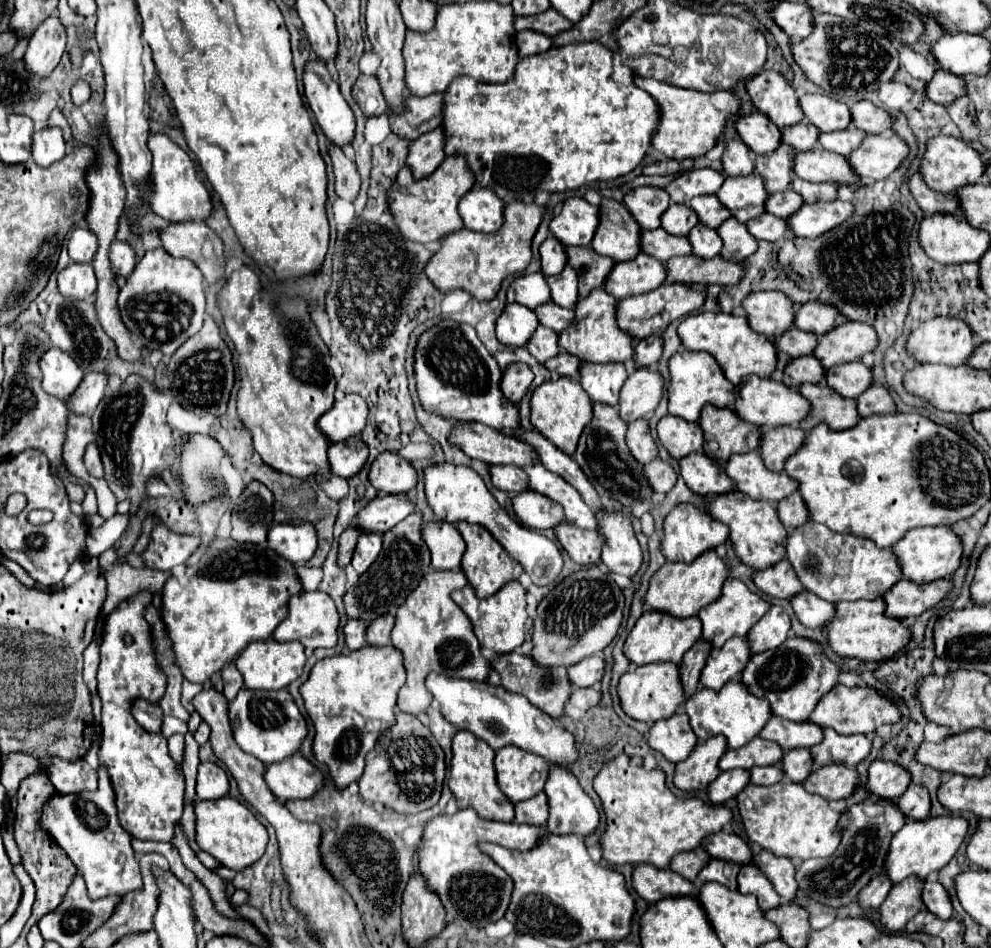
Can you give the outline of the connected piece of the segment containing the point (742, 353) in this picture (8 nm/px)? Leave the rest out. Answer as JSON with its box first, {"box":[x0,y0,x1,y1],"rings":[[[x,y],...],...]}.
{"box":[678,311,776,385],"rings":[[[702,311],[702,313],[686,317],[680,323],[678,337],[688,351],[710,353],[718,361],[724,377],[728,381],[732,381],[734,385],[738,385],[742,381],[742,377],[746,377],[746,375],[770,377],[770,373],[776,369],[774,343],[768,337],[752,331],[746,317],[738,317],[738,315],[730,315],[730,313],[706,313],[706,311]]]}

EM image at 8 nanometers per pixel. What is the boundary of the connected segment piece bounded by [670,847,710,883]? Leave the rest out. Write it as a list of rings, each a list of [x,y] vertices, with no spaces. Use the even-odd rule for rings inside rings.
[[[702,847],[686,851],[686,853],[678,853],[672,857],[670,869],[676,871],[678,875],[682,875],[684,879],[696,883],[700,869],[710,861],[710,855],[706,851],[702,851]]]

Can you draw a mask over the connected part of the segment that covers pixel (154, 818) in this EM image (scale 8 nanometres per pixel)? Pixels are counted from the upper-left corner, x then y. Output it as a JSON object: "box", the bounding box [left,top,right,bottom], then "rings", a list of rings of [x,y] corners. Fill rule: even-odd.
{"box":[98,591,184,843],"rings":[[[150,591],[132,595],[108,615],[104,625],[102,661],[98,671],[98,693],[102,697],[102,743],[98,761],[108,769],[122,827],[132,837],[170,843],[184,809],[184,775],[168,753],[166,737],[144,731],[130,715],[134,699],[142,697],[156,705],[166,691],[166,675],[156,667],[150,625],[144,621],[144,607],[150,601]],[[124,635],[134,639],[132,645],[124,643]]]}

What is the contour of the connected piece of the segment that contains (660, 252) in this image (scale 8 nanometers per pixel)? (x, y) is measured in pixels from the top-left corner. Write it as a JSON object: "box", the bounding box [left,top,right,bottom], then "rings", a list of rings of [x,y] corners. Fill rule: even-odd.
{"box":[640,229,692,263],"rings":[[[654,229],[654,231],[642,231],[640,251],[664,263],[676,255],[690,255],[692,247],[686,237],[674,237],[664,229]]]}

